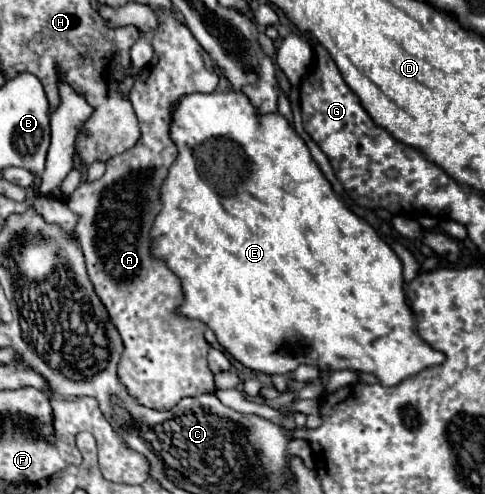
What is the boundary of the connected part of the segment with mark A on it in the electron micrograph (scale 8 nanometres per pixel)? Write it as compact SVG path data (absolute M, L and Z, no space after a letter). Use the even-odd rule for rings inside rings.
M175 16L161 18L157 32L153 36L153 50L155 50L155 54L153 54L151 62L135 78L135 84L129 94L129 100L133 104L133 110L137 114L139 128L141 128L139 142L133 148L129 148L127 152L107 160L105 174L99 180L83 182L67 198L67 208L73 214L77 214L75 234L81 244L81 250L85 254L89 278L125 344L125 350L123 350L123 356L119 362L119 378L127 386L129 394L135 396L143 406L167 410L167 408L173 408L177 404L177 400L181 400L183 396L199 396L199 394L215 392L213 372L209 370L209 364L207 364L209 344L203 336L207 330L207 324L201 320L181 316L177 312L177 308L185 302L181 278L175 272L171 272L171 268L165 264L165 260L153 256L151 228L163 206L161 204L161 186L169 174L171 164L177 160L177 146L169 134L173 112L175 112L179 100L187 94L215 92L219 76L215 74L215 66L213 66L211 58L207 56L207 52L191 36L189 28L185 24L181 24Z

